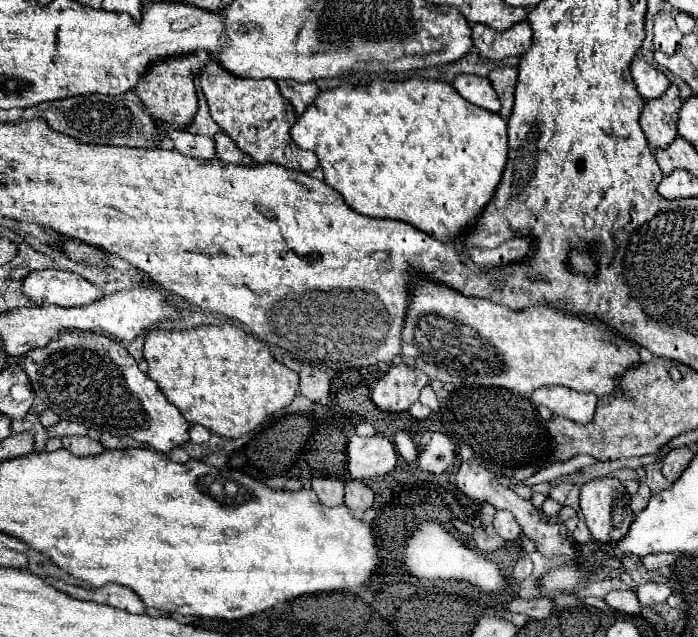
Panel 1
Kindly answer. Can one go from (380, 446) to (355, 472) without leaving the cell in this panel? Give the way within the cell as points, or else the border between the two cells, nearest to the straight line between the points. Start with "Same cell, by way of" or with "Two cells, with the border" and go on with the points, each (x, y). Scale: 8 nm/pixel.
Same cell, by way of (363, 455)

